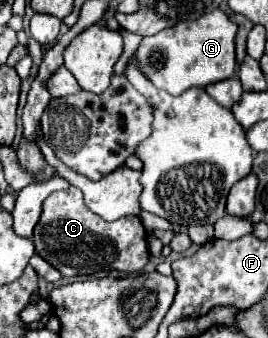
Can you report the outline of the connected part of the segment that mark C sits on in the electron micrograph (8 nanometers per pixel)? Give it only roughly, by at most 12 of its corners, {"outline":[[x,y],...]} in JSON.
{"outline":[[75,186],[45,200],[37,254],[65,276],[141,272],[139,216],[105,222]]}

